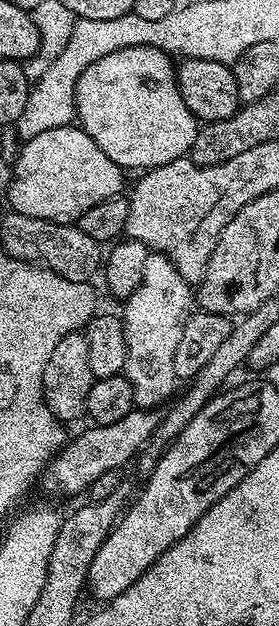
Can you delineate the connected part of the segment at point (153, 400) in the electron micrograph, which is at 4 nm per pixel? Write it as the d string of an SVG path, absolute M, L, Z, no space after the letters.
M150 254L143 266L143 282L137 287L135 294L131 294L123 304L123 323L127 338L127 362L123 375L131 382L136 407L157 410L162 407L160 404L169 395L168 400L174 395L173 387L178 387L179 384L175 374L175 350L179 346L179 337L183 335L185 319L191 315L194 304L194 289L185 281L183 274L179 274L179 270L170 262L169 257Z

